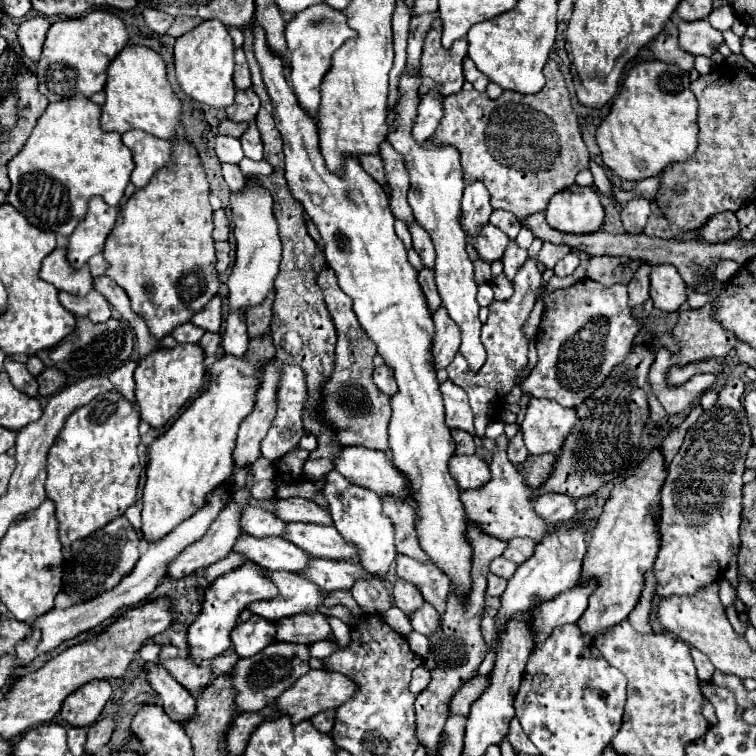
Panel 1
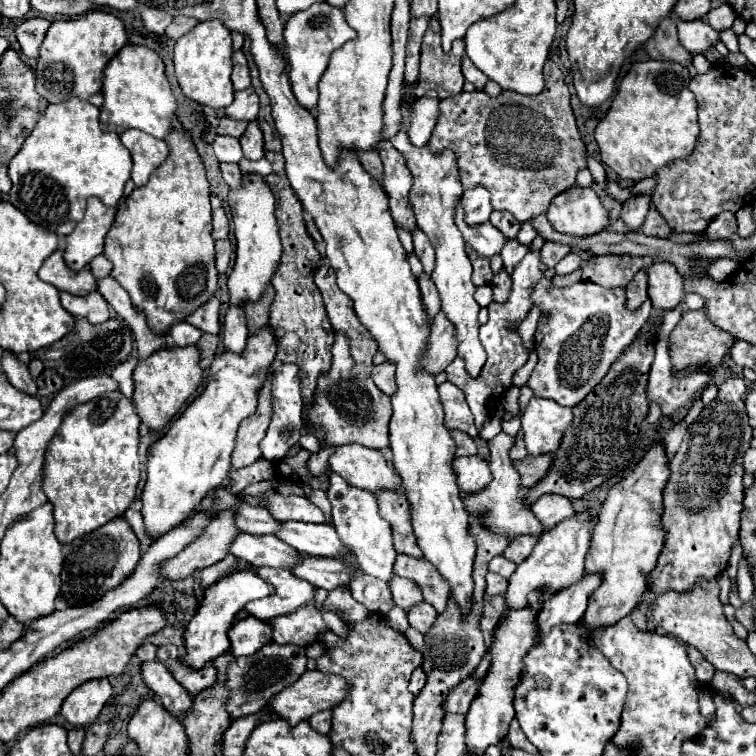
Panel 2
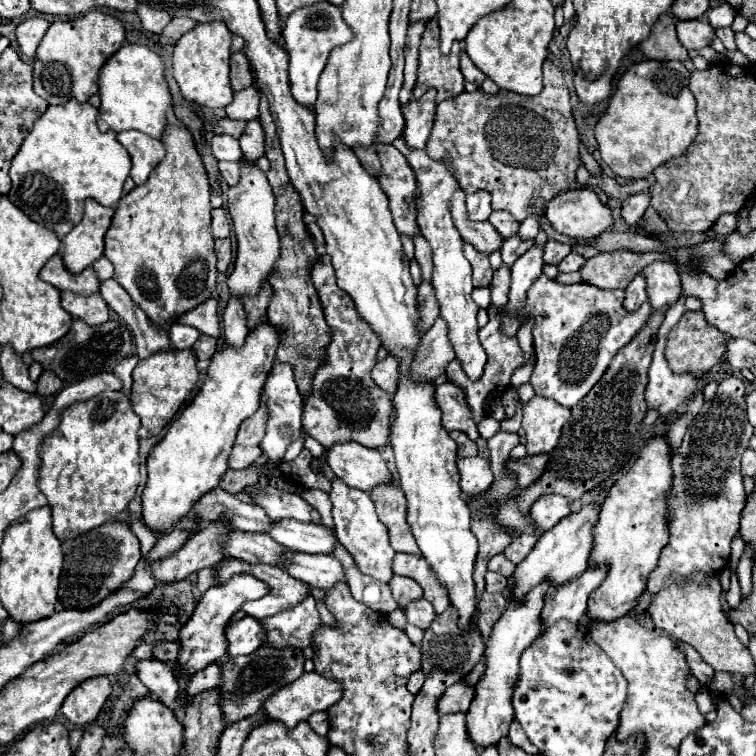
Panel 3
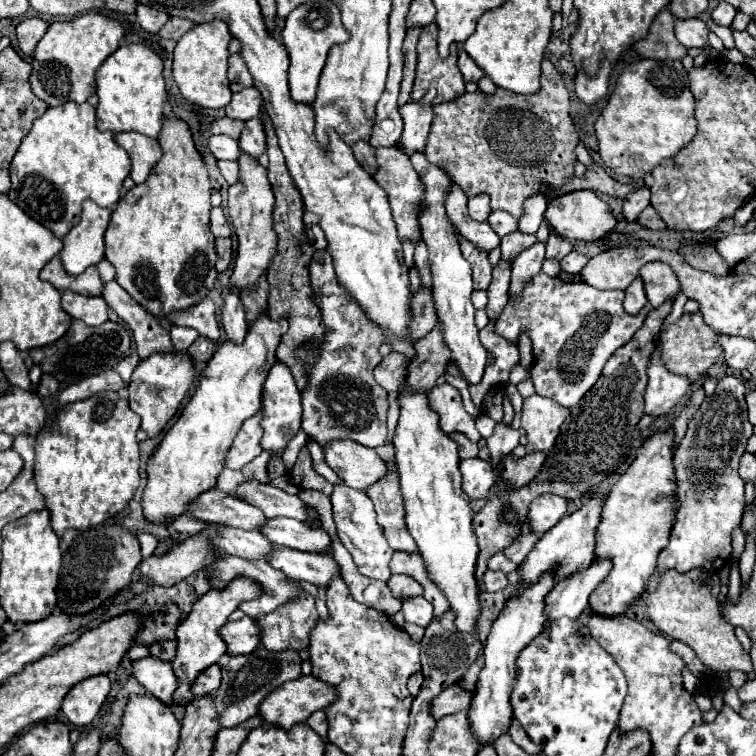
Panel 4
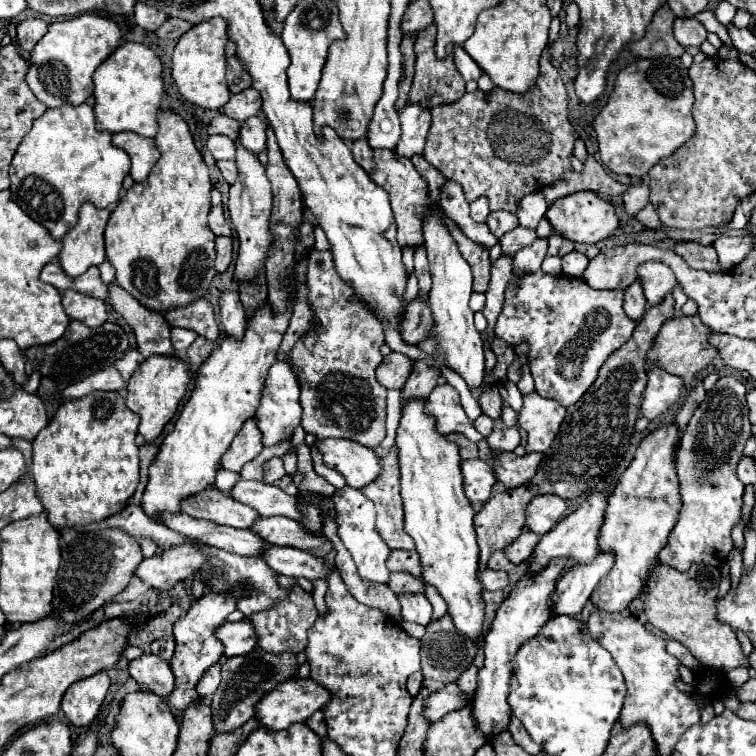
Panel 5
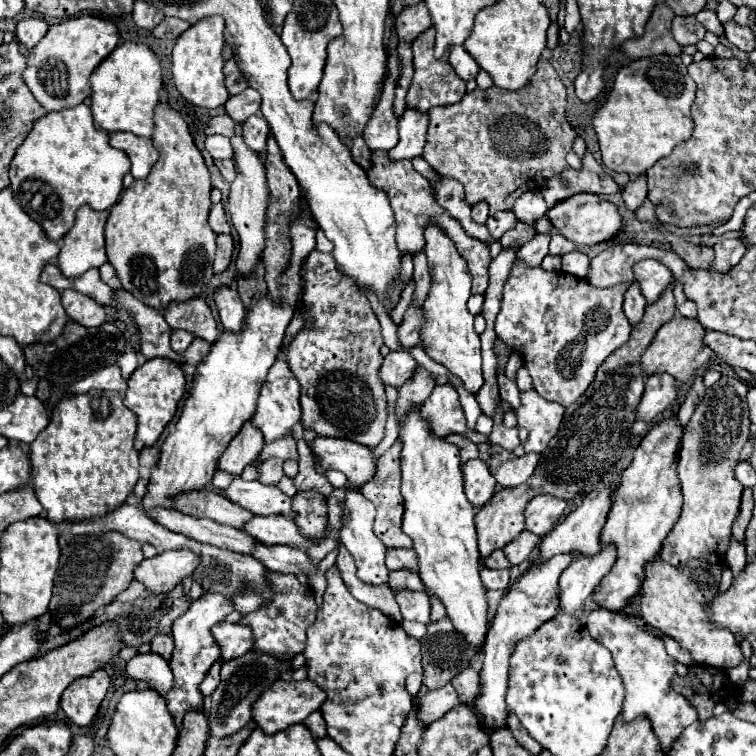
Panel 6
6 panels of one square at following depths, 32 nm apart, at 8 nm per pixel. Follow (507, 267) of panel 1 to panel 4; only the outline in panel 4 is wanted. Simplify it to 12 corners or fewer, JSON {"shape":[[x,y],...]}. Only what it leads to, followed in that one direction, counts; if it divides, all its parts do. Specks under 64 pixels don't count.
{"shape":[[520,230],[500,242],[502,258],[514,260],[536,242],[534,234]]}

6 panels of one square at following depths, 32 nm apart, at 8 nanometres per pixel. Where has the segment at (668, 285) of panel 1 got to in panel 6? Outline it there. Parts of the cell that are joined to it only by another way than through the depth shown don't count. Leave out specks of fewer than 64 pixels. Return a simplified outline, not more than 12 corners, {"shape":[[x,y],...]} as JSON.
{"shape":[[642,260],[634,268],[644,298],[654,302],[674,282],[658,260]]}

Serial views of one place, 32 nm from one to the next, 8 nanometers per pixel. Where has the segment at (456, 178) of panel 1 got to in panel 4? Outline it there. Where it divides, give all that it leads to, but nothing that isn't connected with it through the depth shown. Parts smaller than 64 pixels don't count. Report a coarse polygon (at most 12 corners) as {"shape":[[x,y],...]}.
{"shape":[[424,152],[420,226],[432,300],[450,362],[468,384],[484,376],[472,270],[444,198],[452,180]]}

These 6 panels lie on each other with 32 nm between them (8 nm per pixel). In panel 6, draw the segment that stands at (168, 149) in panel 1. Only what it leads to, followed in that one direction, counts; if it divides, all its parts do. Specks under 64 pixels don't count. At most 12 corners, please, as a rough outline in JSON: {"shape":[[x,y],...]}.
{"shape":[[110,134],[112,148],[124,150],[132,176],[142,180],[158,160],[150,138]]}

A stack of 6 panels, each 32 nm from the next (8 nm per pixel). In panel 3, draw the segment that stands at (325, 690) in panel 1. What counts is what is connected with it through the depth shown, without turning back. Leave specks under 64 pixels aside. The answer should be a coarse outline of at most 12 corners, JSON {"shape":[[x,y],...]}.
{"shape":[[310,672],[262,704],[286,728],[328,710],[340,684]]}

